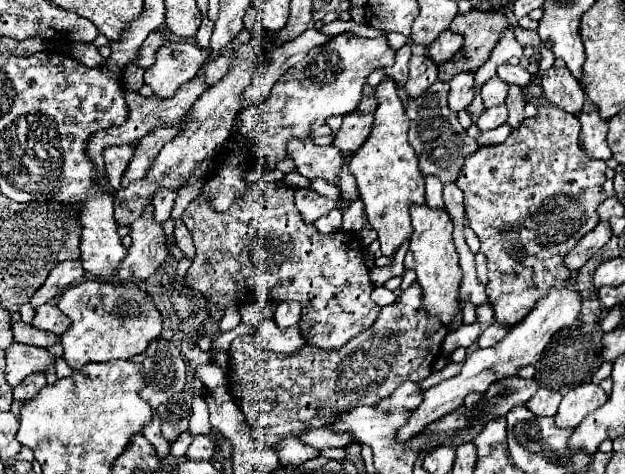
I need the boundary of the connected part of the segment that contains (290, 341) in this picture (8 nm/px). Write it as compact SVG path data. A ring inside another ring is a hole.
M265 317L253 335L255 345L261 349L277 351L277 353L289 353L295 349L301 349L305 345L305 339L299 333L299 327L289 327L289 329L279 329L271 317Z

